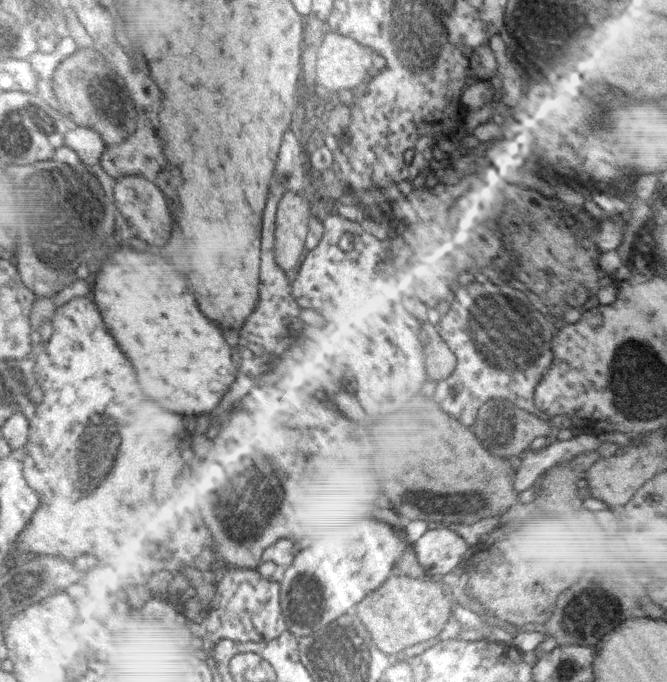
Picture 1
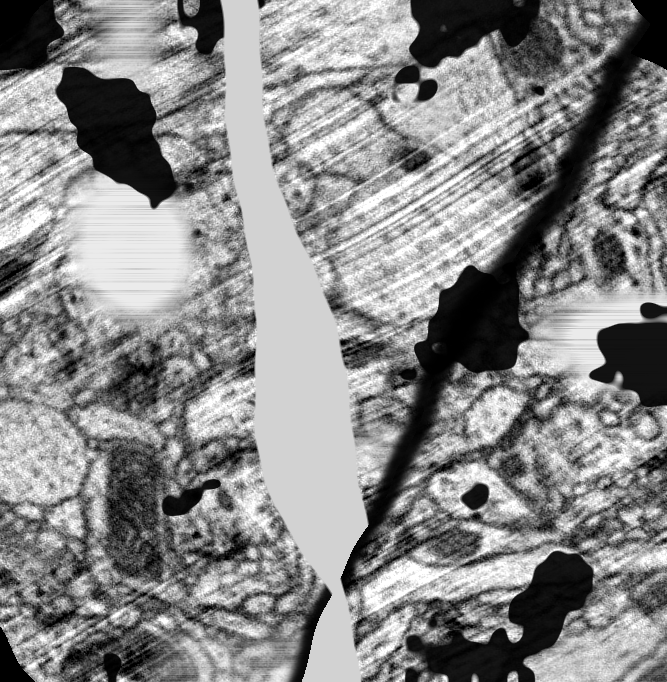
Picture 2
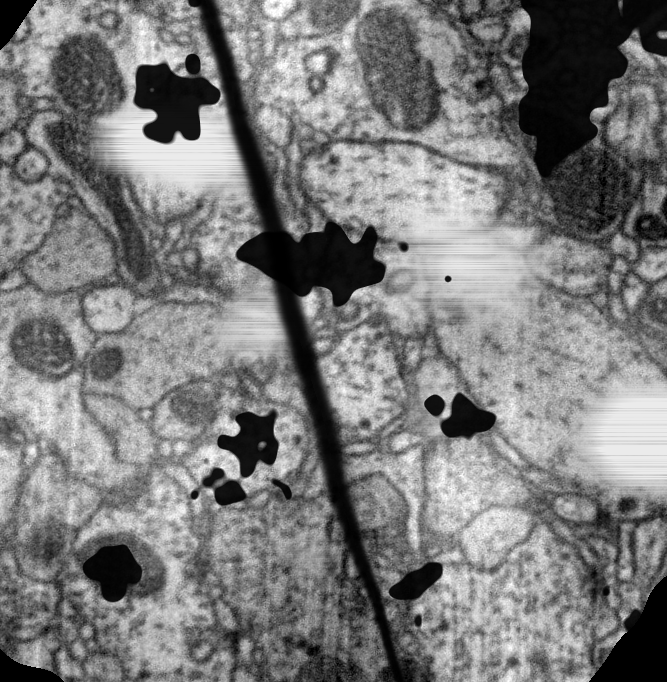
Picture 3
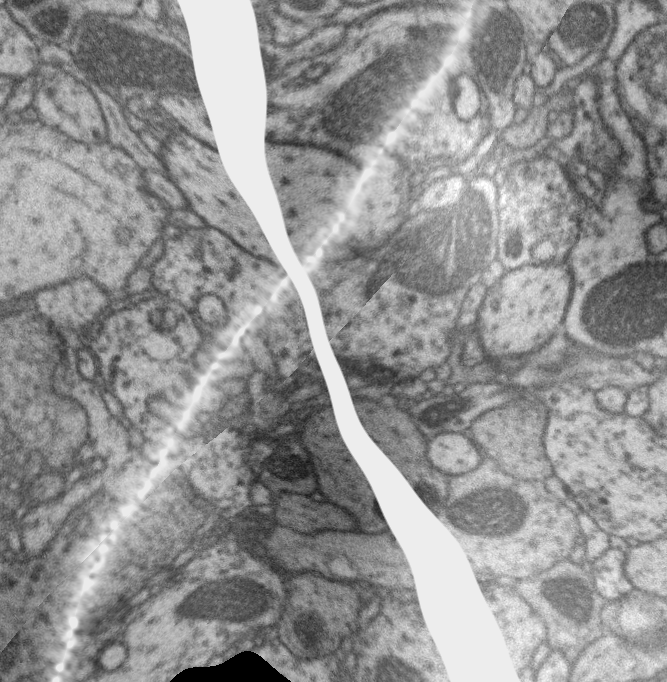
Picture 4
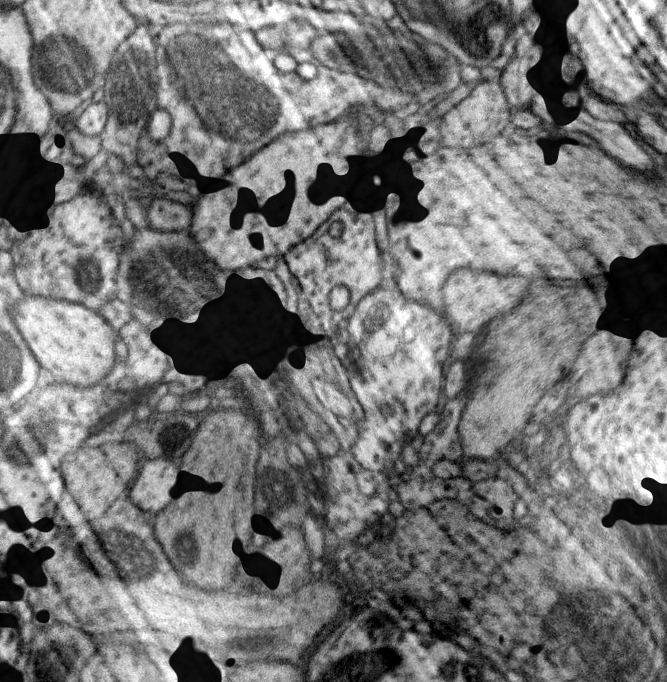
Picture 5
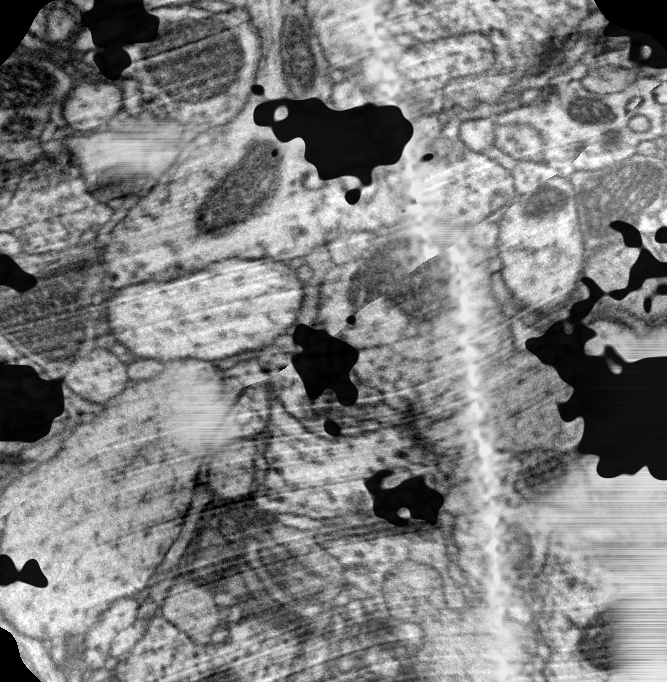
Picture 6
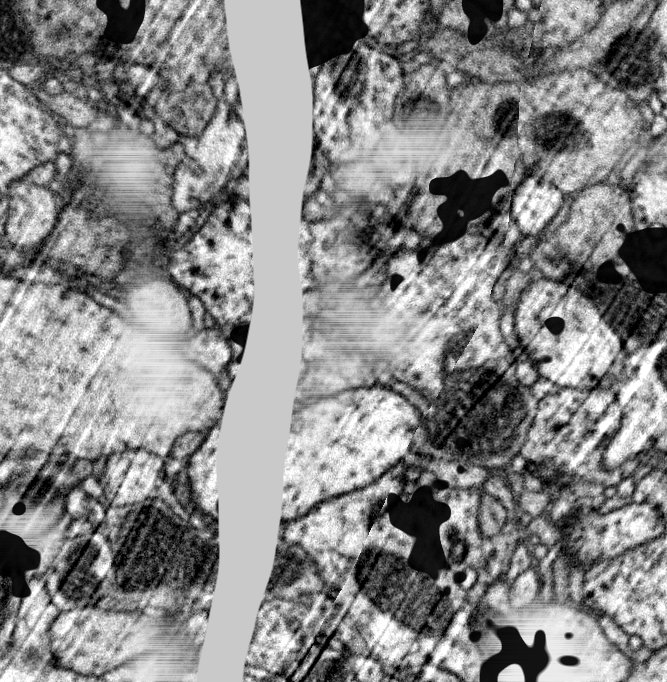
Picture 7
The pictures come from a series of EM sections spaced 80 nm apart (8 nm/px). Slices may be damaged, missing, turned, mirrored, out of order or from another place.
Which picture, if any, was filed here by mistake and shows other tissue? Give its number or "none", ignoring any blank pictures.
2

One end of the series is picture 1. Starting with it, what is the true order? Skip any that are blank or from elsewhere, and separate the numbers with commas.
1, 6, 7, 3, 4, 5

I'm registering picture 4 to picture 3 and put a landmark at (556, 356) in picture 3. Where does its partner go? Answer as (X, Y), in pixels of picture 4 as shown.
(19, 195)

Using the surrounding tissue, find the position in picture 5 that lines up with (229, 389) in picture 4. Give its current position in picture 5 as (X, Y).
(316, 383)

